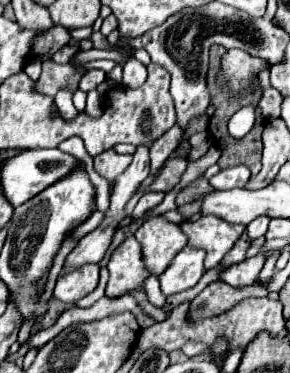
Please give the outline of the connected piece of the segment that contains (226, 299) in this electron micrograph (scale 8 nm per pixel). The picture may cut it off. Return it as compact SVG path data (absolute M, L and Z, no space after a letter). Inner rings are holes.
M221 280L211 282L193 302L191 302L191 312L189 318L191 320L203 320L209 316L217 316L221 312L227 312L229 308L233 308L237 302L241 302L243 298L259 298L259 296L267 296L267 288L253 284L247 288L233 288Z

